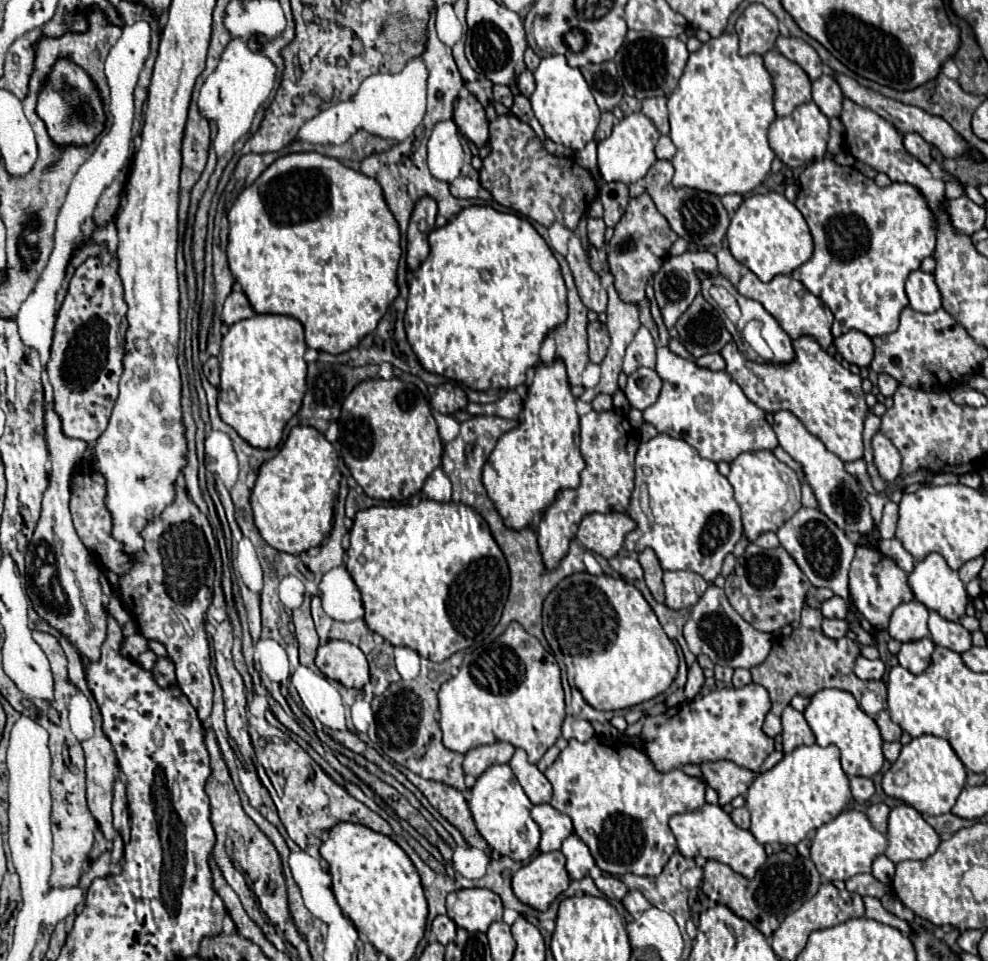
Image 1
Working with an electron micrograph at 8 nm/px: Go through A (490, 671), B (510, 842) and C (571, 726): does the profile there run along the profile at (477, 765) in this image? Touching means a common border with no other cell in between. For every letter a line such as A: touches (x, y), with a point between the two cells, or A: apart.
A: touches (491, 743)
B: touches (492, 765)
C: apart

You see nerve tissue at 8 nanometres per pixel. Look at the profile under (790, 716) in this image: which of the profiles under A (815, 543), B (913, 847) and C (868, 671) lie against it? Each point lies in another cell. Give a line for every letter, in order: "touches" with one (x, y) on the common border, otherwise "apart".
A: apart
B: apart
C: apart

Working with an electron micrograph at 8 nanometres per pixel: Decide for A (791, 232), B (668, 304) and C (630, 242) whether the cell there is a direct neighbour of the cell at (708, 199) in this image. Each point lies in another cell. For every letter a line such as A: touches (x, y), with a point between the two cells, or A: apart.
A: touches (727, 227)
B: touches (700, 250)
C: touches (661, 213)

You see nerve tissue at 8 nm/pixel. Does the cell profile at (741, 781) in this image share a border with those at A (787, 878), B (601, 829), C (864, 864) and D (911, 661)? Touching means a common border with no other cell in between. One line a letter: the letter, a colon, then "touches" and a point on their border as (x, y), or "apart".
A: apart
B: touches (705, 781)
C: apart
D: apart

